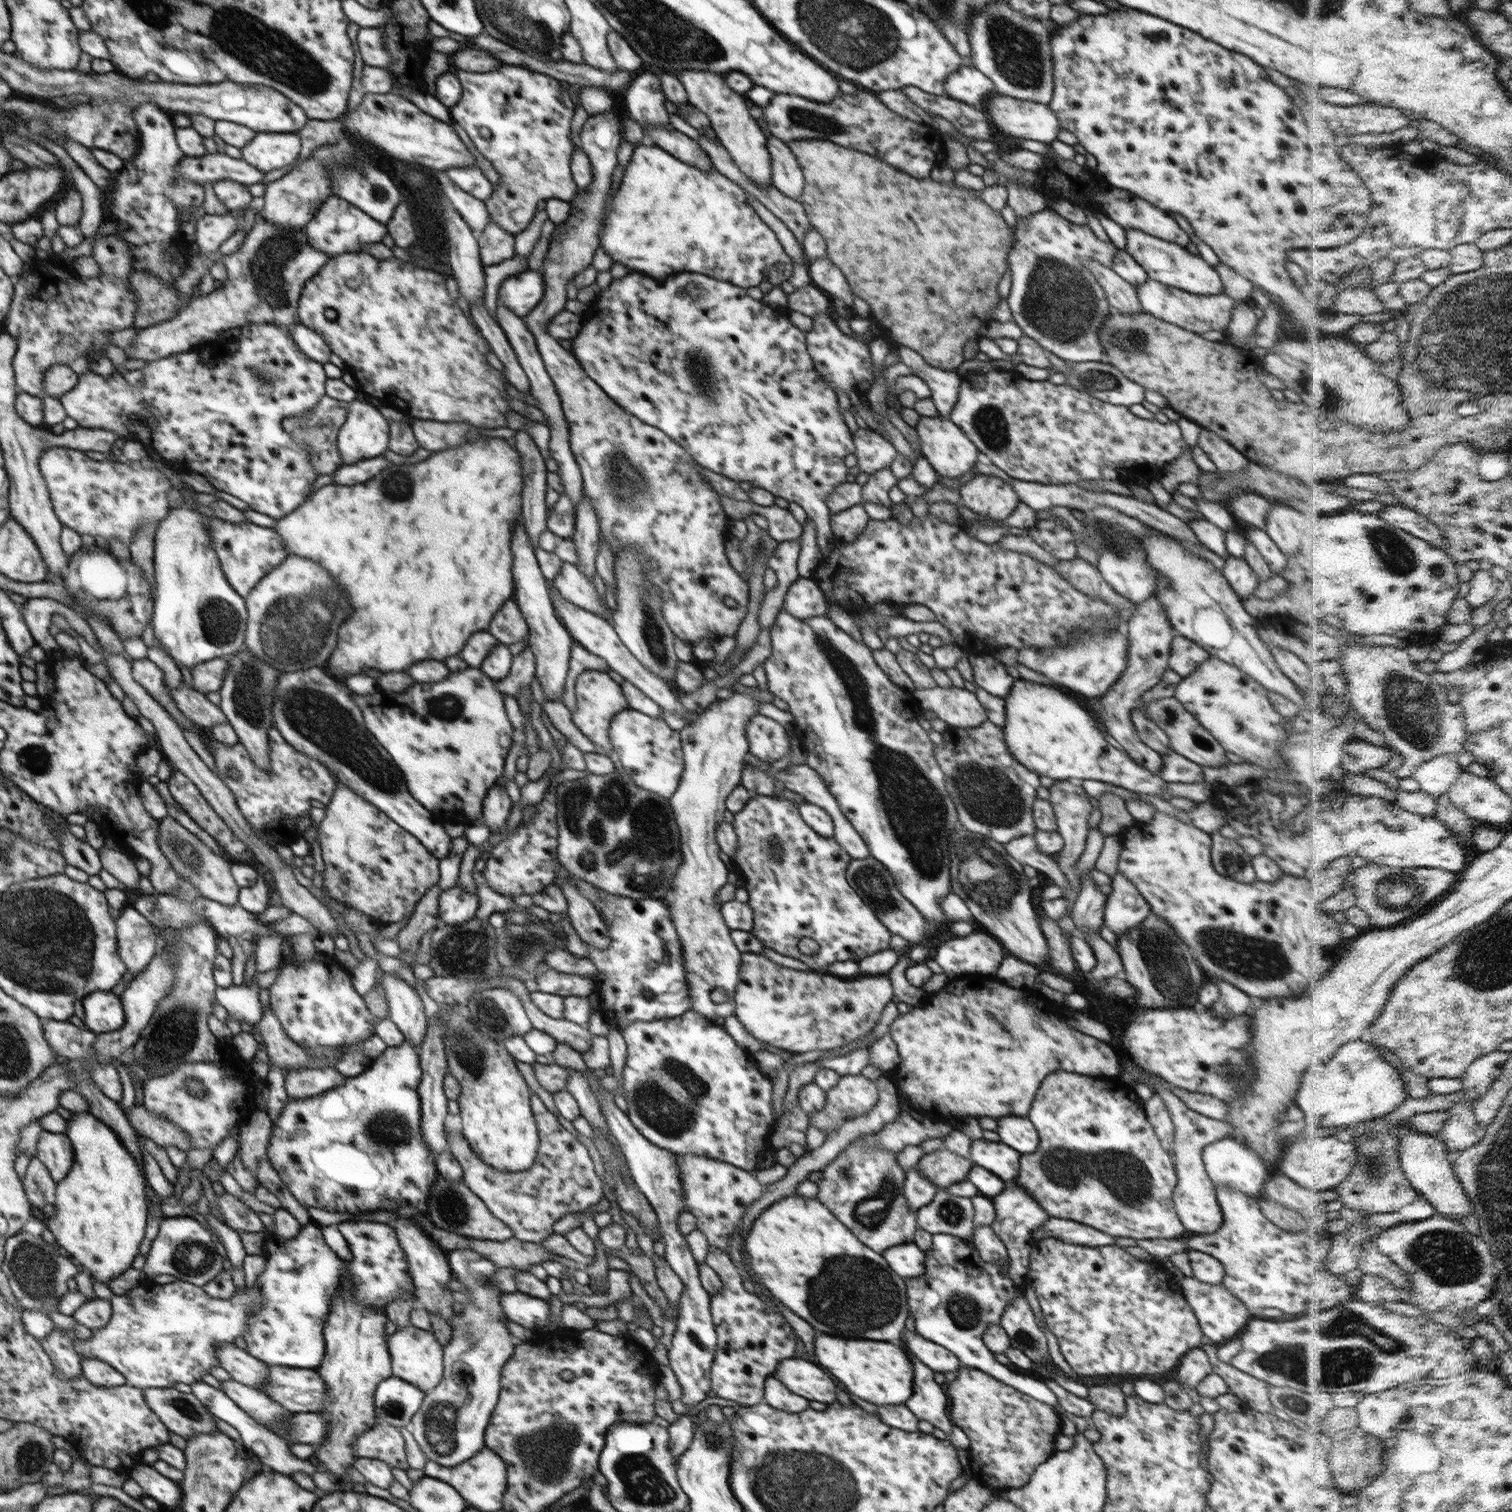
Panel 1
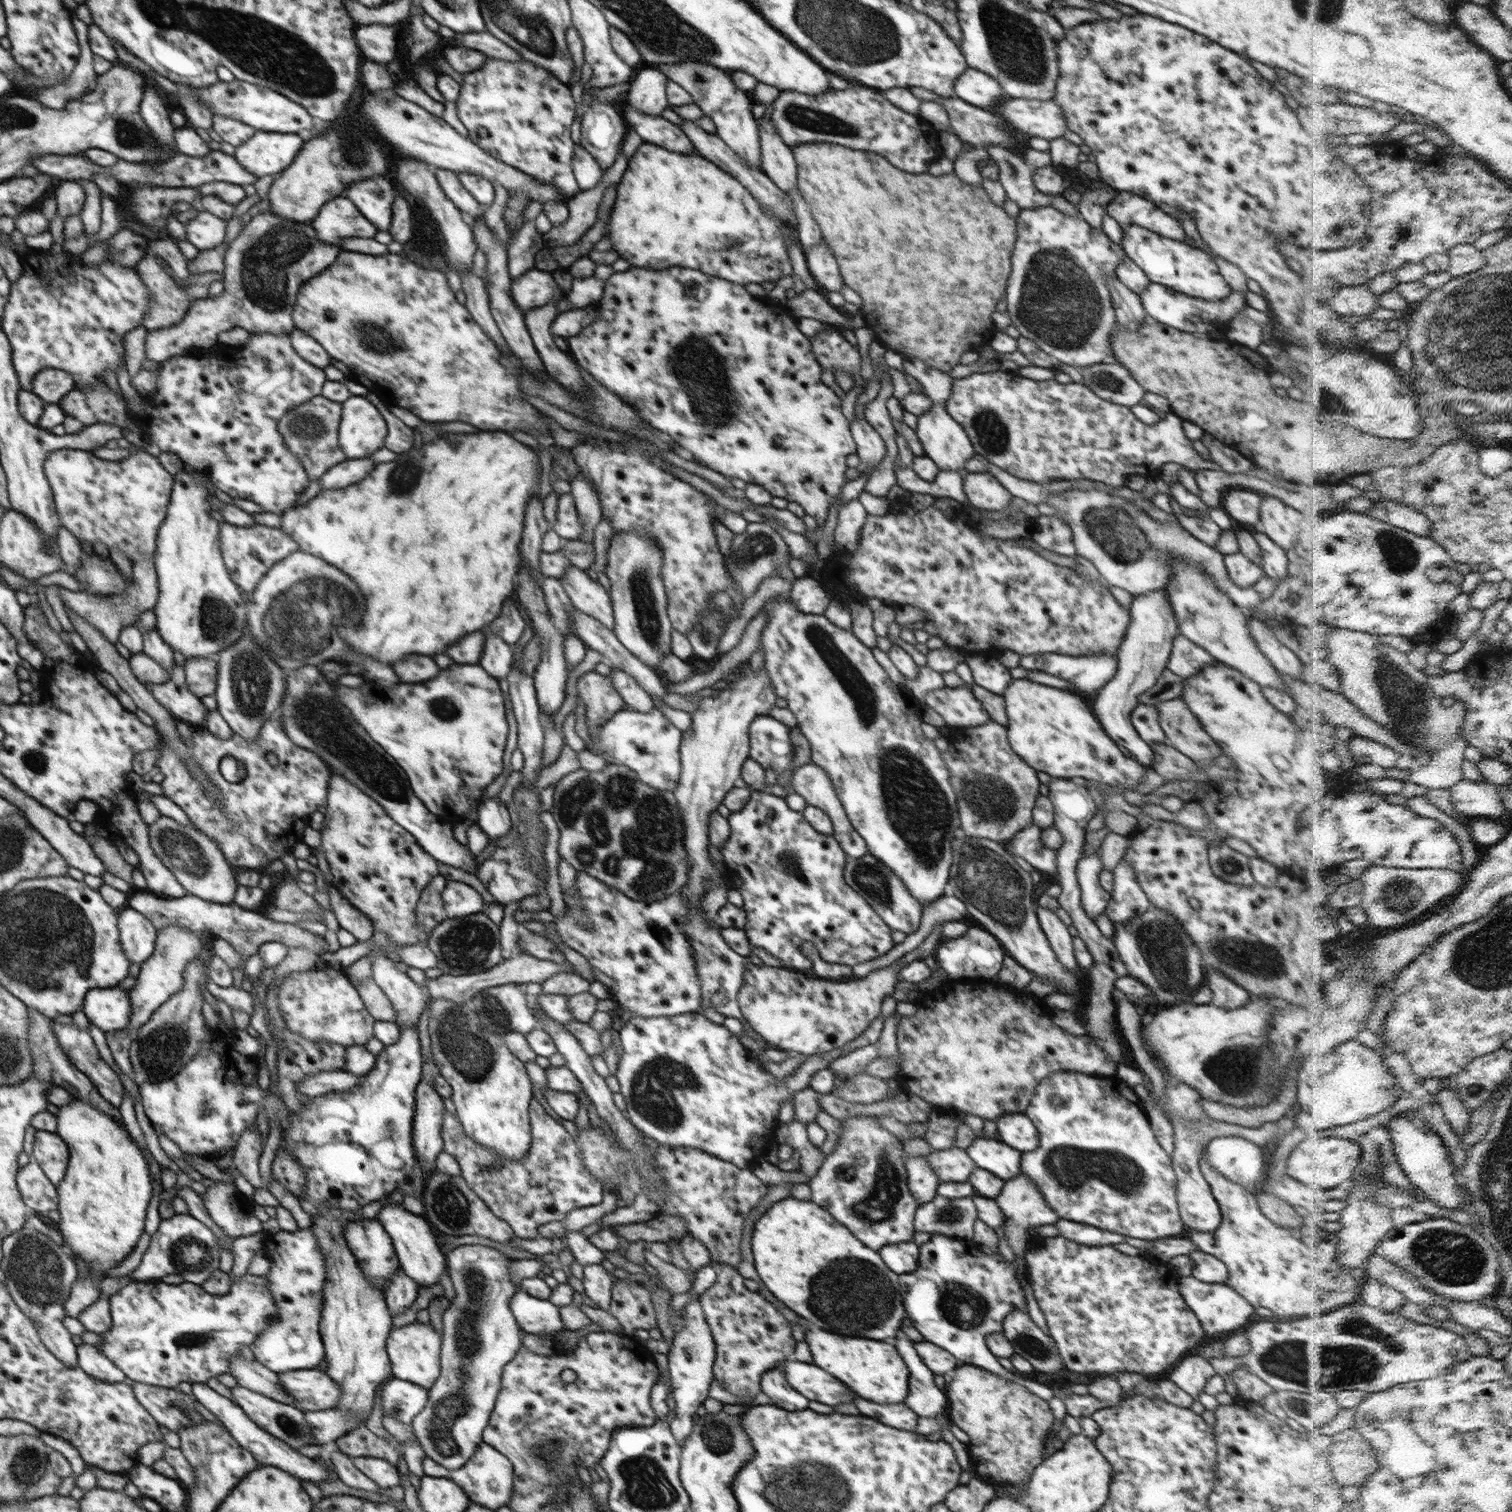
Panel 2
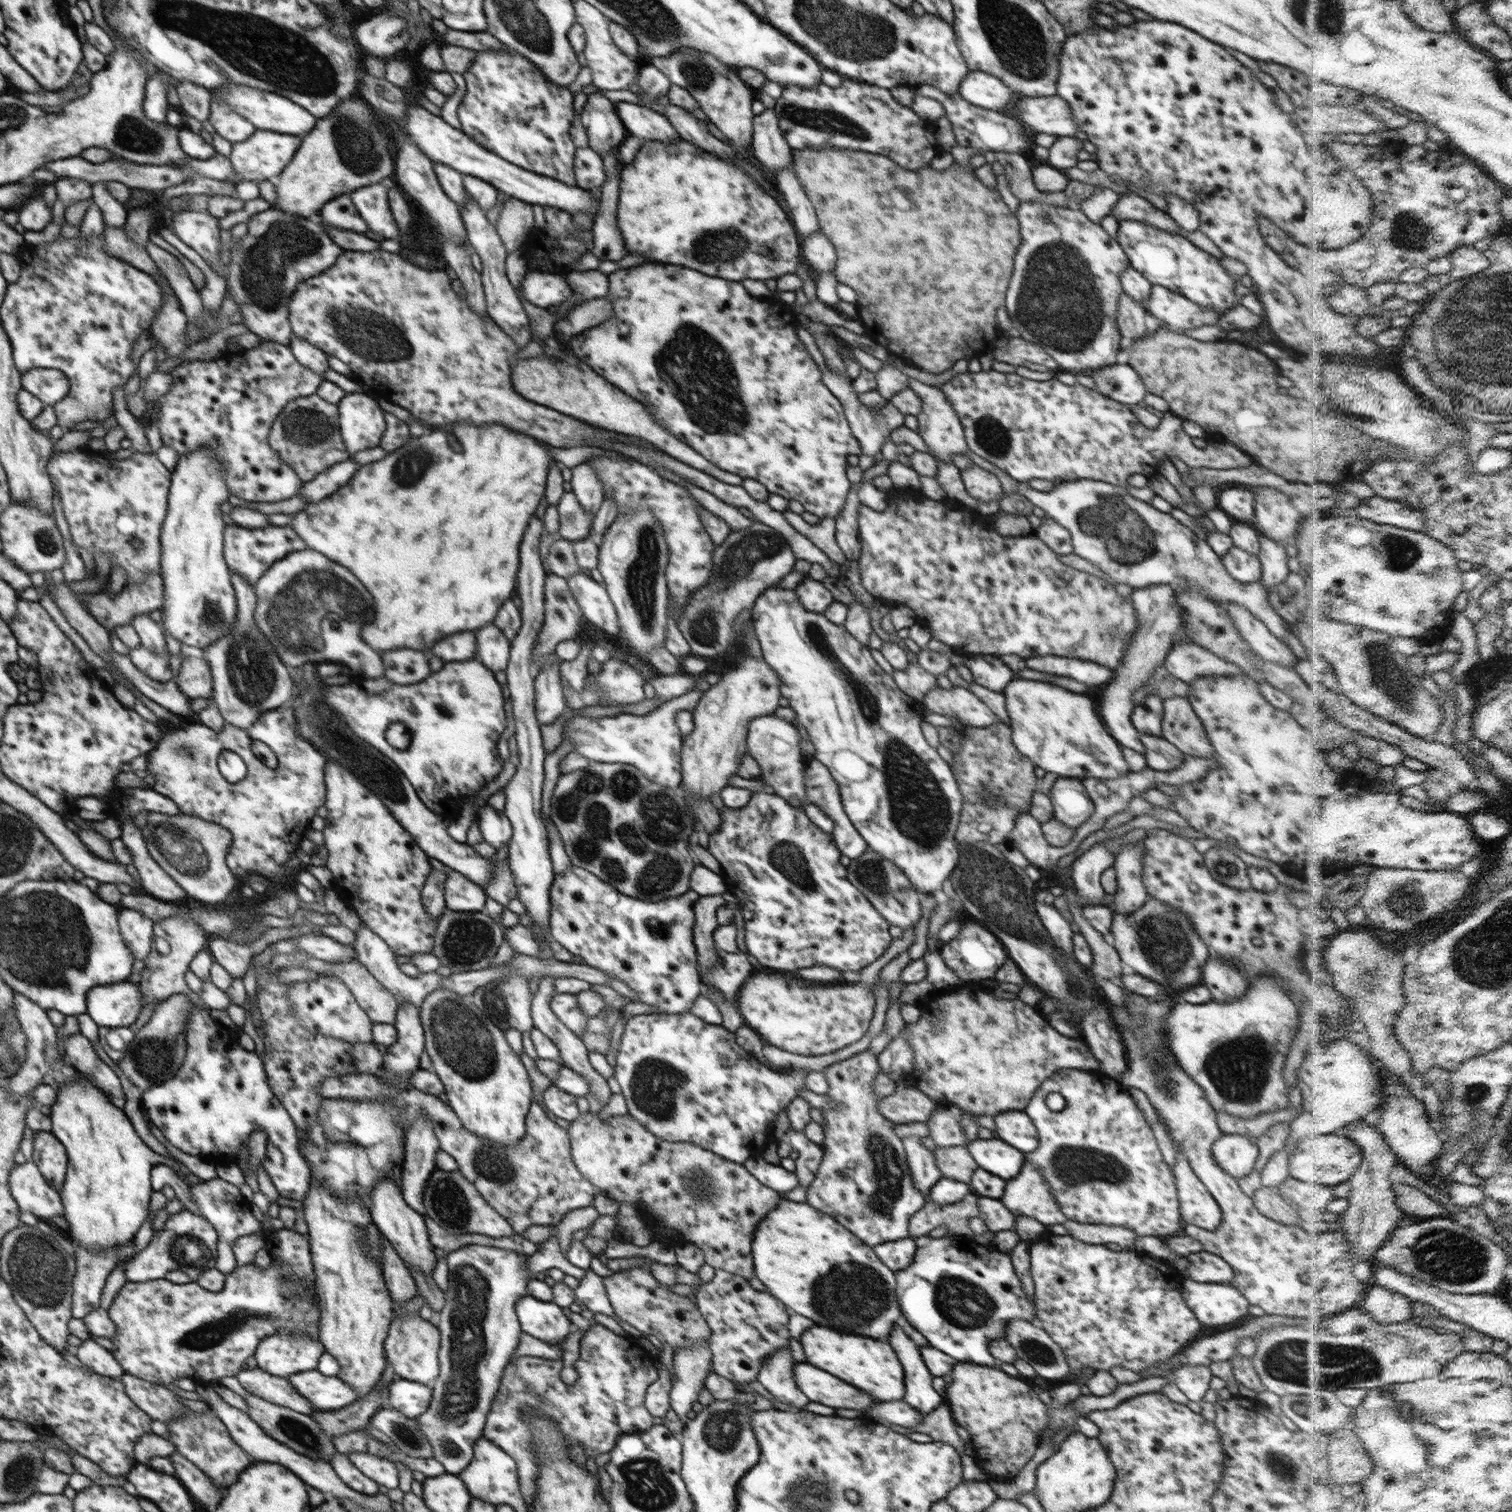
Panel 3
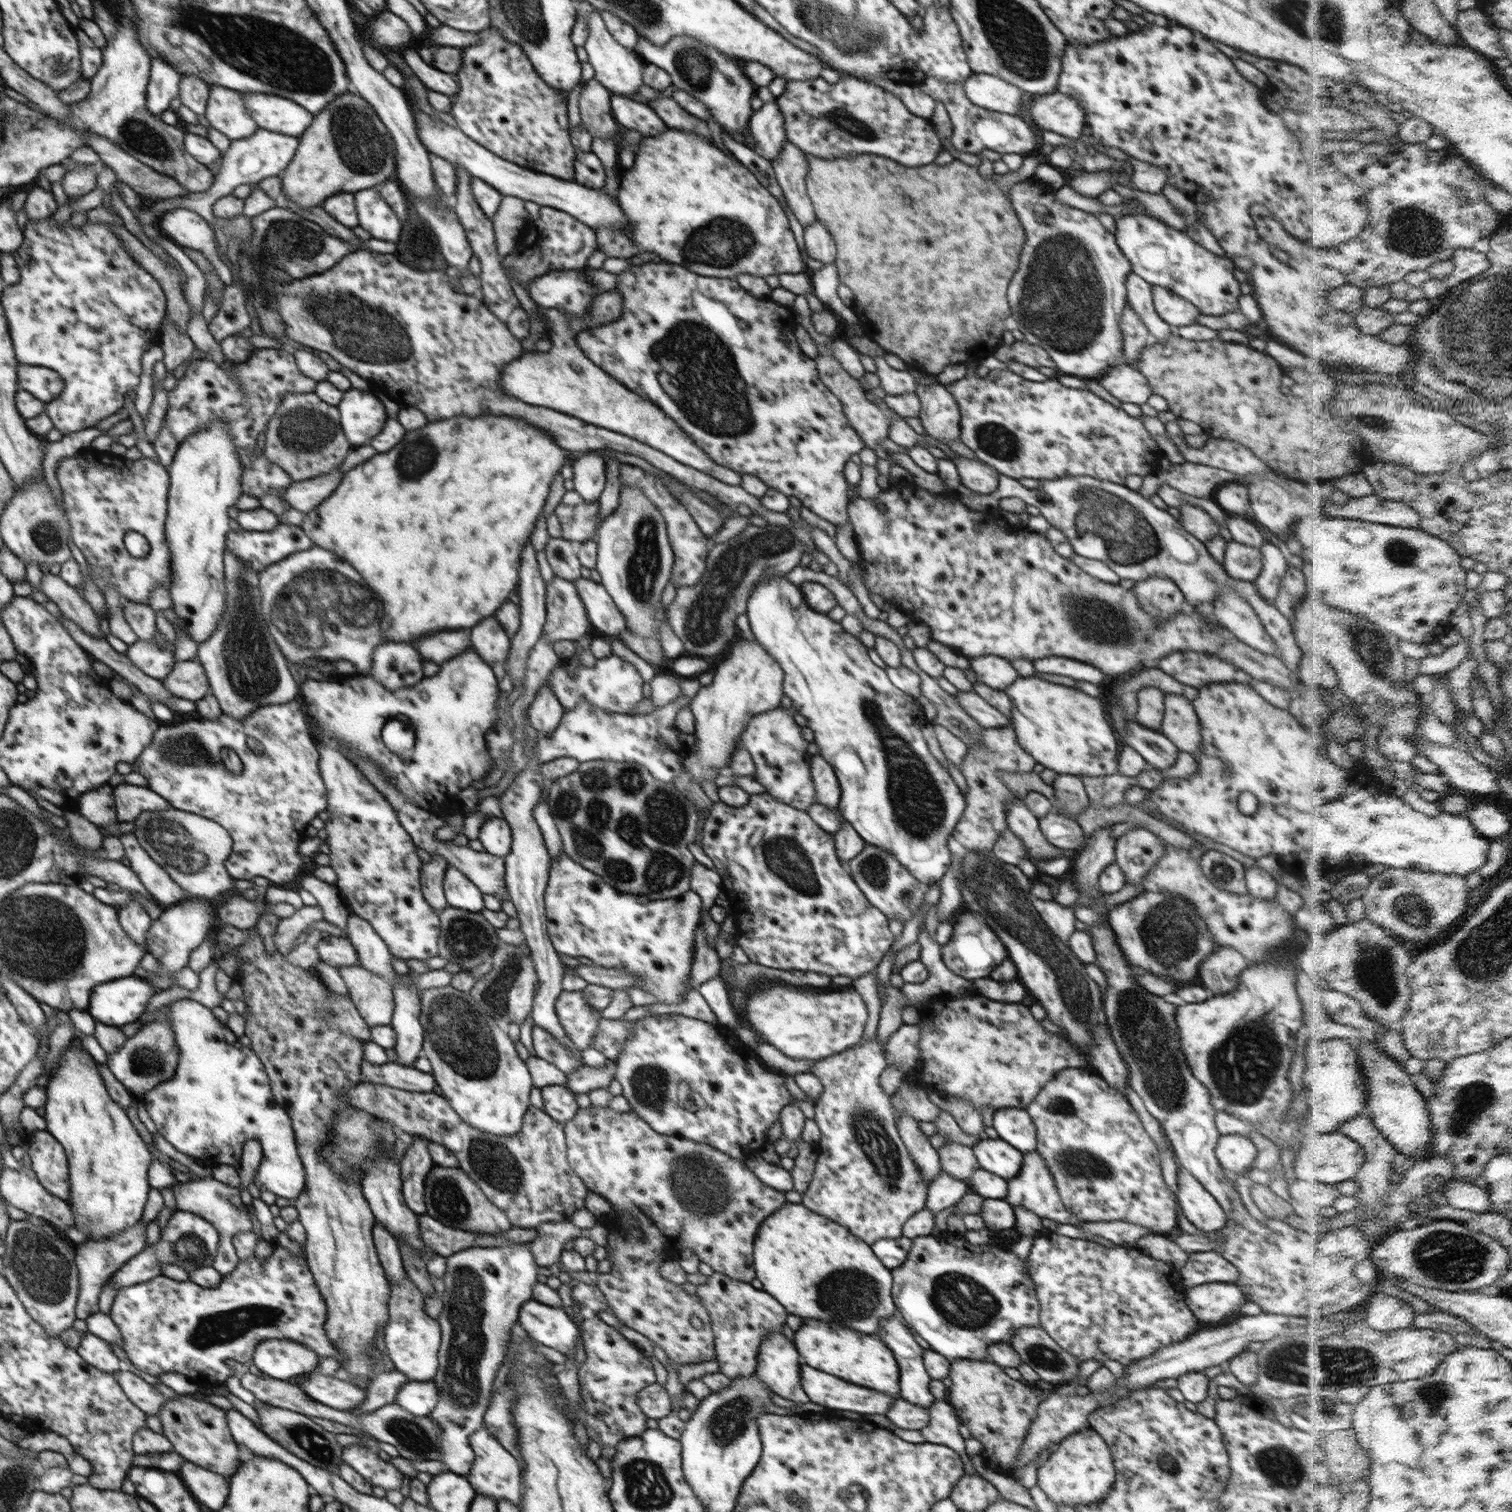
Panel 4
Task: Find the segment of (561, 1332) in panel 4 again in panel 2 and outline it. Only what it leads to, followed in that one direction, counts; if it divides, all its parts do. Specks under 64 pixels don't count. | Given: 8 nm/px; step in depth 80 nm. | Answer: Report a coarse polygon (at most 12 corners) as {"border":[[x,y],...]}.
{"border":[[518,1290],[509,1307],[522,1331],[564,1330],[559,1308]]}

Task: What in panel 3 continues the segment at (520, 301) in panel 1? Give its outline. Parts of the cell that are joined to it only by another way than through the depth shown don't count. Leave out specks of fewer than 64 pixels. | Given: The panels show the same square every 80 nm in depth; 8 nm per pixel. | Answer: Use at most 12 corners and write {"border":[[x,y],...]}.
{"border":[[527,271],[521,296],[546,309],[573,297],[566,275]]}

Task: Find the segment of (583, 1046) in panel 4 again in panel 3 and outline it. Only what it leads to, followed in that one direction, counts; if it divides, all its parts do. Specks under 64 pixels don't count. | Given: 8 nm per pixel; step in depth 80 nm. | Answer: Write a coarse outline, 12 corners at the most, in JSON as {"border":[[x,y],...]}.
{"border":[[558,994],[550,1008],[578,1038],[586,1032],[588,1017],[576,994]]}

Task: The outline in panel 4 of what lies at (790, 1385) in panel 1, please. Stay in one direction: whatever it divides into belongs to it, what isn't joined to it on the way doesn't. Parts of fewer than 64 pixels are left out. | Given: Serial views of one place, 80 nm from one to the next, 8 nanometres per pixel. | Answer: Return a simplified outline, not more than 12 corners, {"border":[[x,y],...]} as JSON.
{"border":[[800,1368],[808,1398],[826,1408],[886,1414],[890,1396]]}

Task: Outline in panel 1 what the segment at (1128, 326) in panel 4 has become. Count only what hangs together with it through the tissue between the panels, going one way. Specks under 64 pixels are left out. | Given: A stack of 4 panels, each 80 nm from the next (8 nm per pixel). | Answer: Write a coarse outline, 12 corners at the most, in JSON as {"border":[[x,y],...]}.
{"border":[[1084,266],[1104,289],[1112,310],[1142,313],[1135,286],[1112,267]]}

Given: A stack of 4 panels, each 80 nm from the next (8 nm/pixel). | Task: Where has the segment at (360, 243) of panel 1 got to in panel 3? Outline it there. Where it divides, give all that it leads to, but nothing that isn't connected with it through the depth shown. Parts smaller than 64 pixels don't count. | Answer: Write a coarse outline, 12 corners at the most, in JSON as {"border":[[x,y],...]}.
{"border":[[349,193],[320,210],[321,226],[364,234],[368,226]]}

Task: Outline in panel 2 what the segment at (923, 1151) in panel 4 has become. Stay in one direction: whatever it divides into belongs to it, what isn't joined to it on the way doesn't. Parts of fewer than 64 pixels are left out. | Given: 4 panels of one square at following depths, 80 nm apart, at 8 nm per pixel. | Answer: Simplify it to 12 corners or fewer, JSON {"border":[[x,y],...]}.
{"border":[[926,1156],[905,1157],[907,1185],[919,1204],[936,1198],[939,1178]]}

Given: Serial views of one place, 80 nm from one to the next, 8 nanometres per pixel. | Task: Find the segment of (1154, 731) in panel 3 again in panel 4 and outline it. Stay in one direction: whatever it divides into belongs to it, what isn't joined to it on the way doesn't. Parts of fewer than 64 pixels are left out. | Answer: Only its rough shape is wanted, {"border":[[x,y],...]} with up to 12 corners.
{"border":[[1158,688],[1138,692],[1134,721],[1160,731],[1165,694]]}

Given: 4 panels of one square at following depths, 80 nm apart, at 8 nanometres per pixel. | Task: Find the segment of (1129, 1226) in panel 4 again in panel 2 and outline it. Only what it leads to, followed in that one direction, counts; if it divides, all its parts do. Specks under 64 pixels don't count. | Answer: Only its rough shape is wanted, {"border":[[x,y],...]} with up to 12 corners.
{"border":[[1060,1219],[1059,1235],[1084,1246],[1126,1242],[1125,1234]]}

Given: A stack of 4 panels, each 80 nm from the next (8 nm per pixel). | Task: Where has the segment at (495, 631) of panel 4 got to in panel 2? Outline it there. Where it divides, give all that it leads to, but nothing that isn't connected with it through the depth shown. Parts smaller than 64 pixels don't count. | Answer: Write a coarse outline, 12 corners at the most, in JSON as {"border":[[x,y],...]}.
{"border":[[487,629],[479,665],[494,679],[509,675],[512,646]]}

